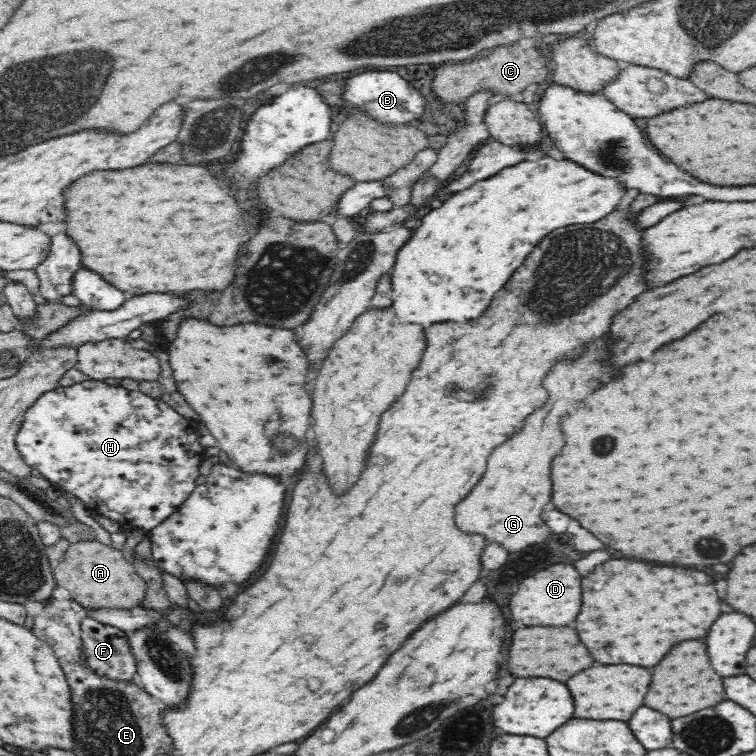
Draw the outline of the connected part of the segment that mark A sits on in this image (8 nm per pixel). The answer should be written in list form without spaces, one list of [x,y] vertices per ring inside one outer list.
[[[97,540],[70,544],[52,575],[56,584],[67,588],[71,598],[87,609],[130,610],[146,600],[146,581],[122,555],[122,550]]]

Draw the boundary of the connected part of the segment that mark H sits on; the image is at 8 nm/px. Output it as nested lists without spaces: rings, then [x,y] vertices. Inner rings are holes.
[[[90,379],[75,383],[71,386],[58,387],[56,390],[44,392],[26,414],[24,423],[20,432],[16,434],[16,445],[20,449],[20,453],[24,455],[26,463],[32,468],[39,470],[39,474],[43,475],[49,484],[66,492],[72,494],[74,498],[78,498],[87,509],[91,512],[96,512],[114,522],[118,522],[123,529],[126,530],[147,530],[151,531],[156,528],[158,524],[162,524],[168,516],[172,516],[174,512],[182,509],[182,504],[188,500],[188,496],[195,490],[196,478],[200,476],[200,464],[206,459],[206,447],[200,443],[200,431],[198,424],[194,420],[188,420],[186,416],[178,414],[168,402],[164,402],[162,398],[152,398],[140,391],[130,391],[124,389],[122,386],[115,386],[113,382],[110,384],[104,383],[98,379]]]

